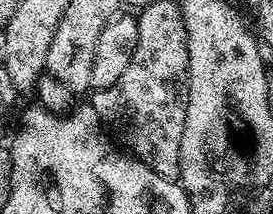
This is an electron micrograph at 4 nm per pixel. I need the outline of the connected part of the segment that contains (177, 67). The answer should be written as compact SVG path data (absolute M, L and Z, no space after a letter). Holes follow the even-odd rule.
M138 42L135 43L133 53L137 59L131 61L135 61L135 65L143 67L145 71L139 73L135 69L119 75L119 79L123 81L119 83L119 87L113 85L111 93L106 89L96 90L91 98L92 107L102 126L117 132L116 140L132 156L138 157L144 165L151 167L159 175L176 178L181 171L181 144L189 102L189 57L157 57L157 49L141 49ZM149 53L153 53L153 57L149 57ZM113 97L115 103L121 103L115 105L113 122L109 124L107 101L113 103Z

